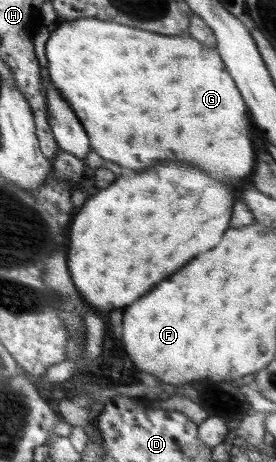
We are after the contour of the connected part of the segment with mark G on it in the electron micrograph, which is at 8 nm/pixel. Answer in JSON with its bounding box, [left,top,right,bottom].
[45,18,256,183]

